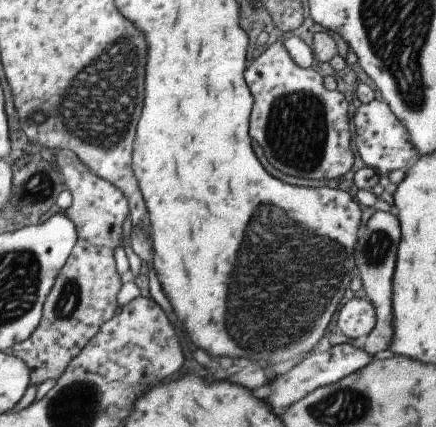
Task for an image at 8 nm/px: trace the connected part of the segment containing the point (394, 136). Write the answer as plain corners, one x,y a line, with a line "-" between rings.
374,99
368,104
361,103
352,116
352,122
354,122
352,142
356,146
356,152
362,162
379,176
387,175
392,170
404,170
410,160
416,158
416,152
406,136
408,132
404,132
402,124
397,122
394,114
383,101

